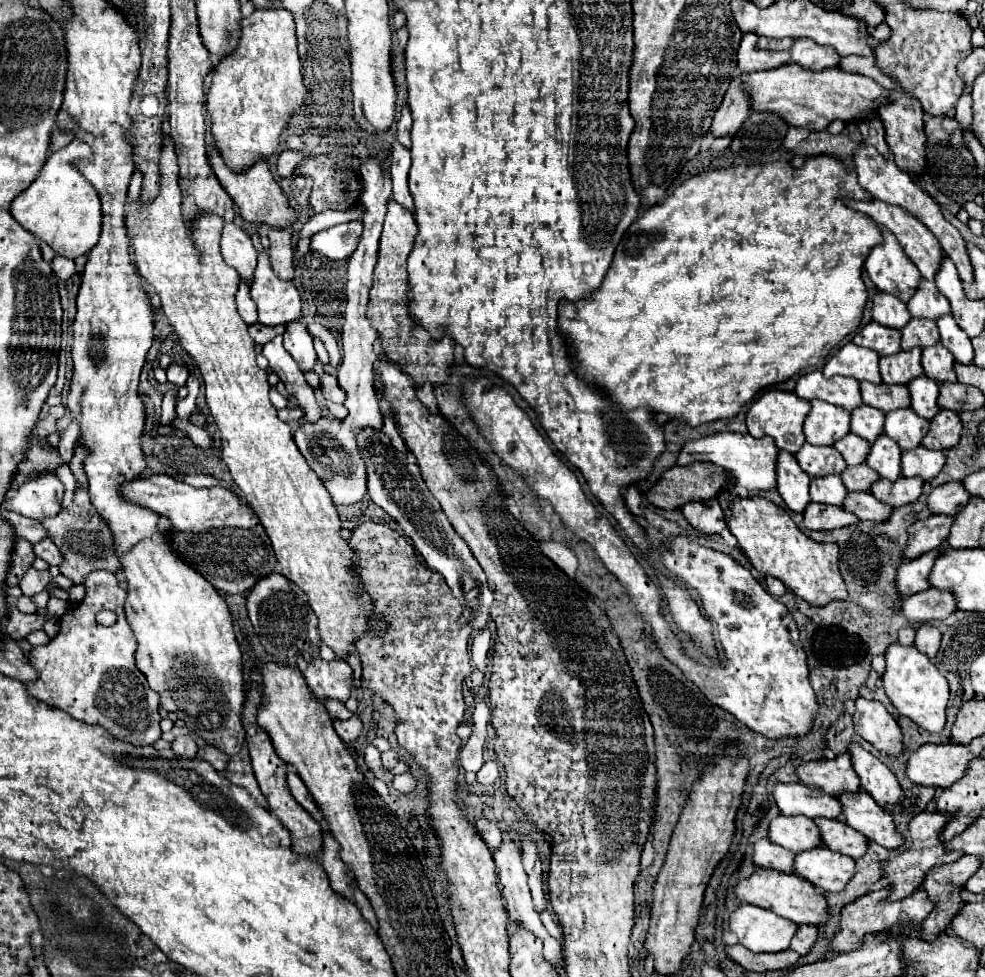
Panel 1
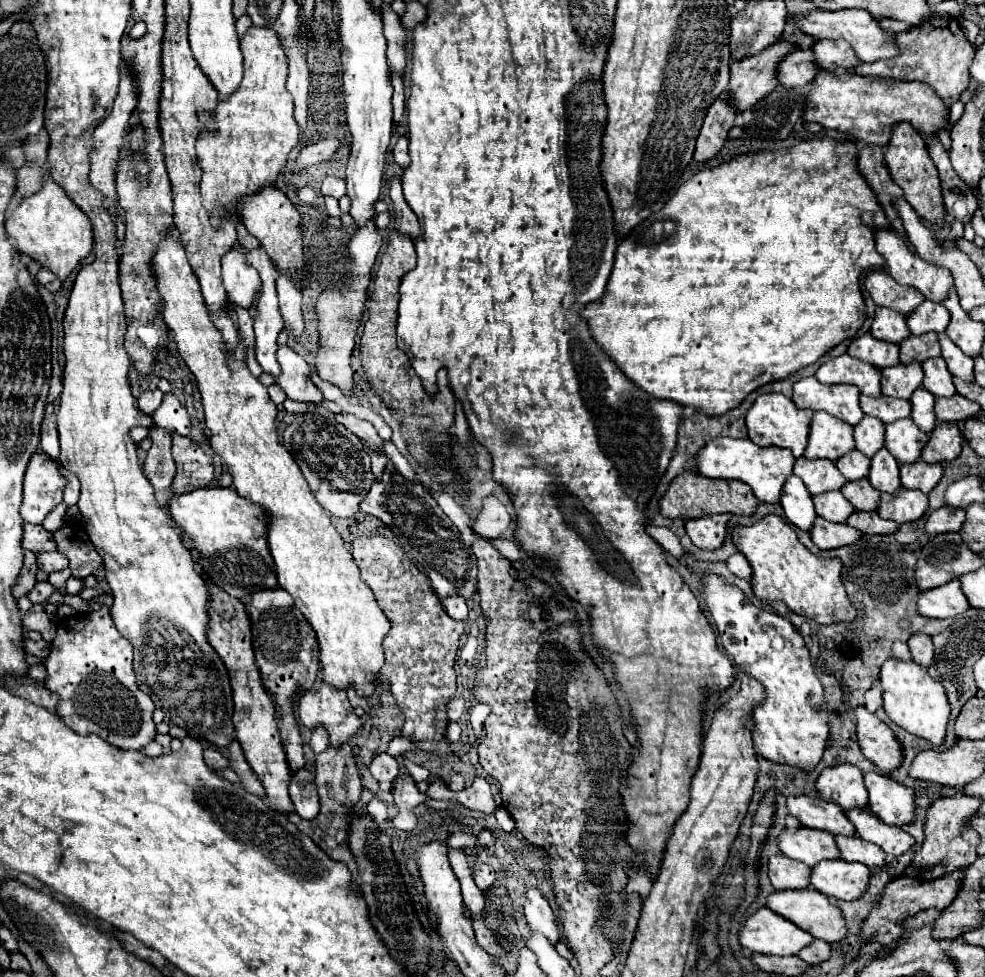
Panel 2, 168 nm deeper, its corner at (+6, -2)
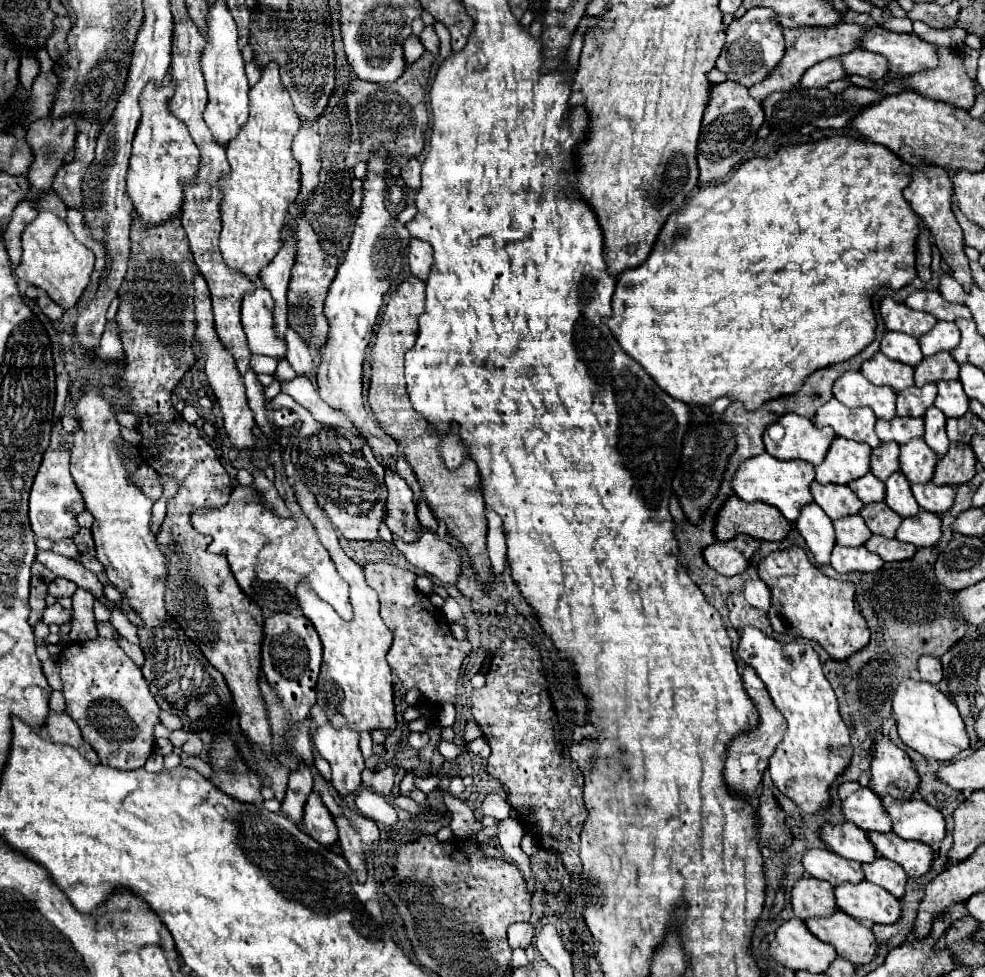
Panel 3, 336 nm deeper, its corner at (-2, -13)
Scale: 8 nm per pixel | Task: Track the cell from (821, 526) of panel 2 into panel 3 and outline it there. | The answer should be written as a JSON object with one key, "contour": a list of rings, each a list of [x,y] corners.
{"contour":[[[835,545],[833,555],[831,555],[831,567],[839,573],[851,573],[851,571],[875,573],[883,567],[883,561],[877,559],[877,555],[873,555],[865,547]]]}

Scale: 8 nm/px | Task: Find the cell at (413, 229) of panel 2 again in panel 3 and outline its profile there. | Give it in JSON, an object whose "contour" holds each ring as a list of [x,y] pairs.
{"contour":[[[411,239],[411,245],[409,245],[411,275],[421,281],[427,281],[431,265],[433,265],[433,249],[429,247],[429,243],[421,243],[419,239]]]}

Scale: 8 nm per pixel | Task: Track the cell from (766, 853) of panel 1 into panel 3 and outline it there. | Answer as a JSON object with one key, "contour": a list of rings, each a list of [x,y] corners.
{"contour":[[[803,877],[801,881],[797,881],[791,893],[795,917],[799,917],[801,921],[813,917],[831,917],[837,911],[833,891],[835,889],[827,881],[819,881],[815,877]]]}

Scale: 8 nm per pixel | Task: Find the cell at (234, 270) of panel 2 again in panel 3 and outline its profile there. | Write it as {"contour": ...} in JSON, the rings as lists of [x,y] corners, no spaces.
{"contour":[[[259,287],[245,295],[241,303],[241,323],[247,333],[247,343],[253,355],[269,355],[273,359],[285,359],[285,339],[277,335],[273,323],[273,297],[267,289]]]}

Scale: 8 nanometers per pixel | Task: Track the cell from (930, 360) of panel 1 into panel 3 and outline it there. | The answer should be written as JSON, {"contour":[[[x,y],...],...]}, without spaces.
{"contour":[[[941,381],[941,383],[937,383],[937,387],[939,387],[939,393],[937,393],[935,405],[949,419],[963,417],[969,411],[969,397],[965,395],[959,381]]]}

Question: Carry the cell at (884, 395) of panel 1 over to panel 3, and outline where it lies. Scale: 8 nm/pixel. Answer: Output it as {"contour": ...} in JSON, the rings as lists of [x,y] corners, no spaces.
{"contour":[[[895,417],[891,421],[877,421],[875,425],[877,437],[881,439],[881,443],[889,443],[895,441],[899,445],[909,443],[915,437],[923,437],[923,419],[921,417]]]}

